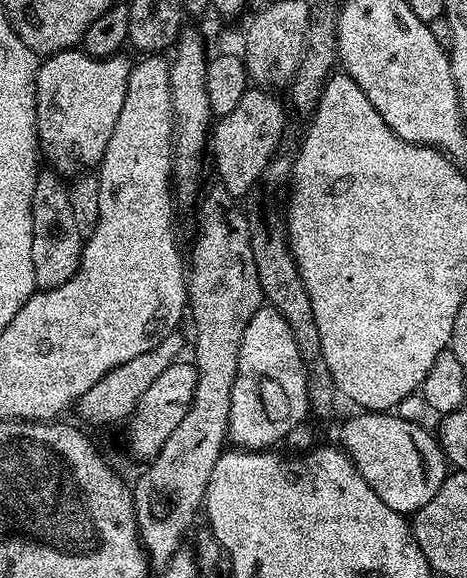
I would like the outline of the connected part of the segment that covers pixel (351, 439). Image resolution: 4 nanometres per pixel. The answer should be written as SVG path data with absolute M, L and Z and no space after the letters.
M363 411L355 414L359 415L344 421L338 442L342 450L351 456L355 468L361 477L365 477L373 493L377 493L377 497L381 497L389 509L404 517L429 505L449 474L447 456L438 438L432 432L430 435L425 428L395 415L399 413Z

